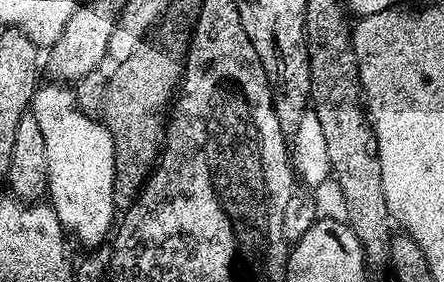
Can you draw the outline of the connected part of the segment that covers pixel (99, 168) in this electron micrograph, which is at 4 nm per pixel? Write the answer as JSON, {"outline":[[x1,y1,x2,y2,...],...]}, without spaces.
{"outline":[[63,84,40,85,31,101,30,113,37,116,37,124,41,124,41,133,45,135,45,156,49,156,47,192,57,220,85,248,102,247,117,222,113,136,102,121,81,112,74,89]]}

